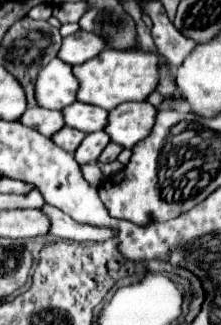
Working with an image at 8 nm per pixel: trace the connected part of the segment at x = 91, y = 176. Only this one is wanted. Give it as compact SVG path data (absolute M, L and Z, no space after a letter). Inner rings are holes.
M87 163L87 165L81 165L81 173L83 173L83 179L93 185L93 187L99 187L99 183L103 181L103 175L101 175L101 169L97 163Z

